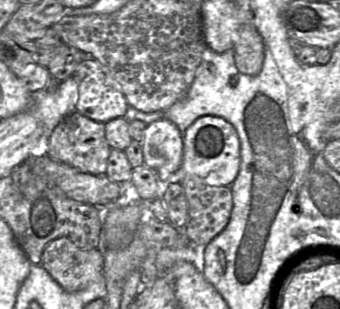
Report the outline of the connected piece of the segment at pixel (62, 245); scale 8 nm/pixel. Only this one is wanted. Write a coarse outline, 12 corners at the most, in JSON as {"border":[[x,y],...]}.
{"border":[[68,237],[49,242],[41,266],[67,292],[103,274],[103,251]]}

